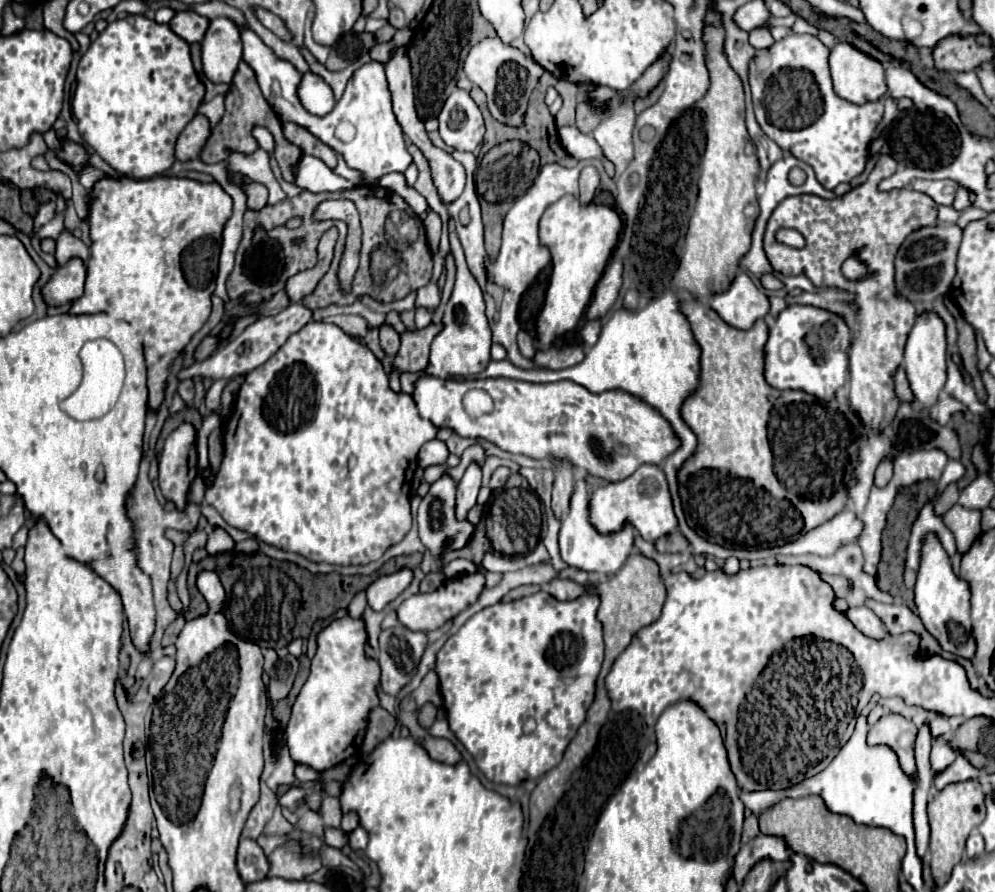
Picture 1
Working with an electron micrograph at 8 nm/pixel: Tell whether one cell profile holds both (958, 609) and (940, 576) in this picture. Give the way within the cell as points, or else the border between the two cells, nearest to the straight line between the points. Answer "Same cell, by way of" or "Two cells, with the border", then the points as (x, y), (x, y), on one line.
Same cell, by way of (954, 596)

